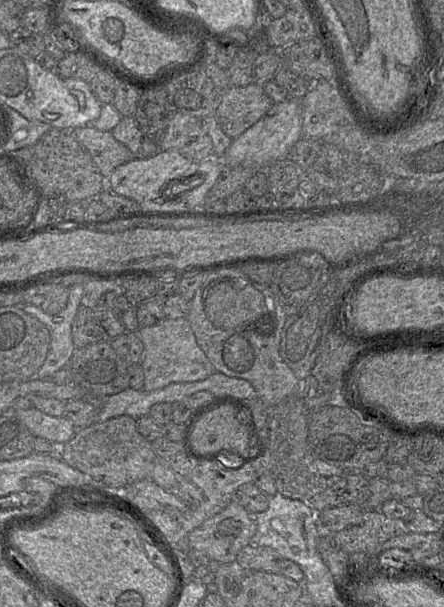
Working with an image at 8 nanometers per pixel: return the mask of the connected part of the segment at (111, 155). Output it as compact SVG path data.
M93 125L71 131L106 179L117 166L134 158L131 151L113 137L111 131L101 131Z

